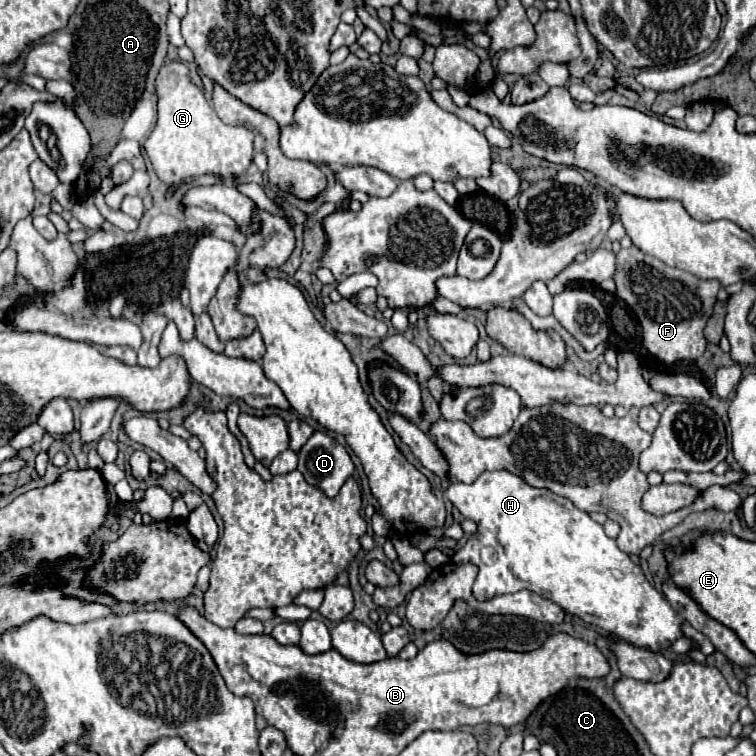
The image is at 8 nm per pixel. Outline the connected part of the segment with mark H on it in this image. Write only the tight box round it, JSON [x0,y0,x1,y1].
[444,471,682,651]

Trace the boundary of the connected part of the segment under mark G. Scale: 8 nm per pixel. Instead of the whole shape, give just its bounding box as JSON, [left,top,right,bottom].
[144,61,254,183]

